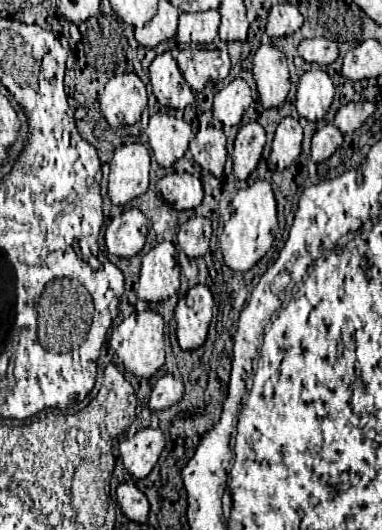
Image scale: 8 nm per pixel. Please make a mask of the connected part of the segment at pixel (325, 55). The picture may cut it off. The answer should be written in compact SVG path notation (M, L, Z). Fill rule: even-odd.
M308 38L298 44L298 54L306 62L332 64L338 58L338 46L328 38Z

